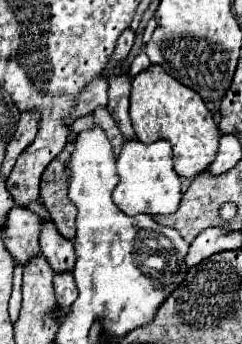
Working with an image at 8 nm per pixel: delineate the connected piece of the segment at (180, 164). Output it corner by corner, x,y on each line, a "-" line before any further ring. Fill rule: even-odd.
152,65
132,79
130,117
138,141
154,143
166,139
172,143
174,171
180,177
194,179
198,173
204,173
216,159
220,131
212,119
210,109
196,91
178,83
160,65

